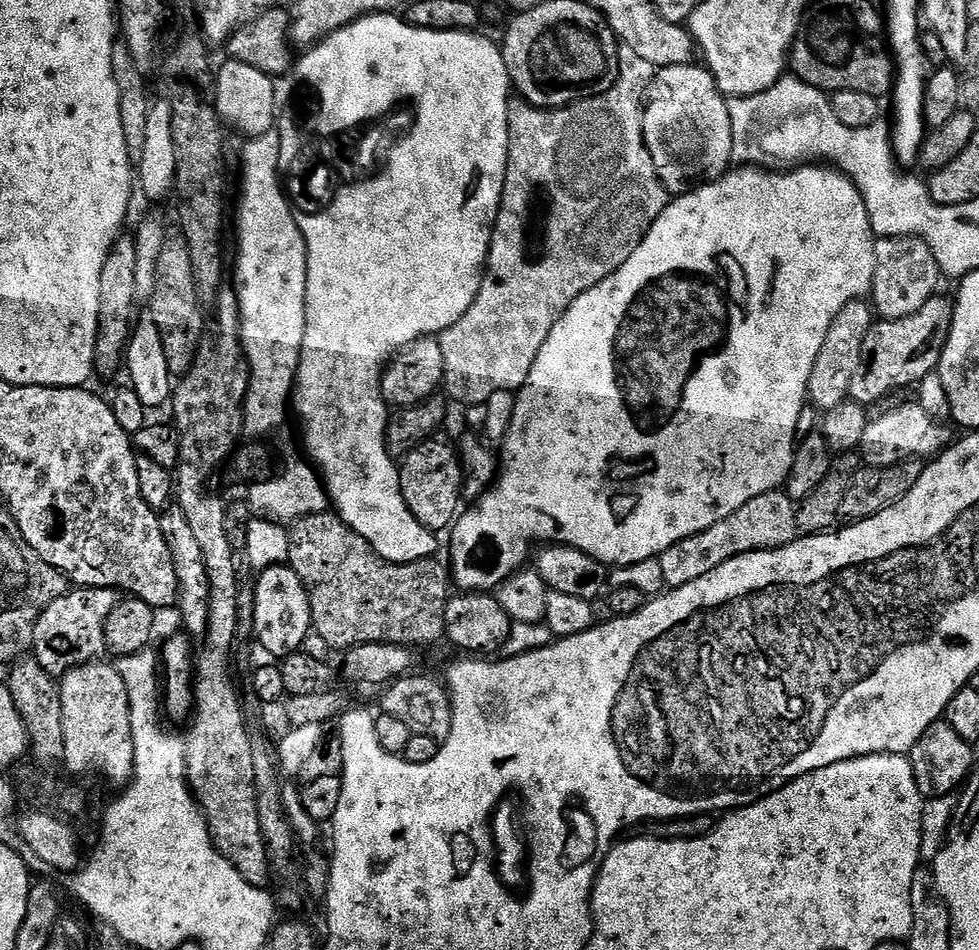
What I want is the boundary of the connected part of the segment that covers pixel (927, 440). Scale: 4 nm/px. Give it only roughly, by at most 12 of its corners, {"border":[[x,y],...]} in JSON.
{"border":[[909,402],[869,419],[858,455],[870,468],[932,458],[945,425]]}

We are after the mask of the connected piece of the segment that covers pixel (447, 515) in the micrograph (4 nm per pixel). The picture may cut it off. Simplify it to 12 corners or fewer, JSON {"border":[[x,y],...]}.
{"border":[[440,439],[399,465],[414,518],[433,534],[461,511],[464,466]]}

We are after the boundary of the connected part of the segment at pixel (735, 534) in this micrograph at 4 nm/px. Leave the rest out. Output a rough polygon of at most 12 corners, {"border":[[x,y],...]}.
{"border":[[787,491],[750,498],[730,518],[660,555],[669,589],[751,552],[797,539]]}

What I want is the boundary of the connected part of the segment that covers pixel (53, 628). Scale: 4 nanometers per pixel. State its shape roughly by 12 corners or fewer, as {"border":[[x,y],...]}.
{"border":[[76,586],[46,606],[34,658],[51,676],[105,655],[114,588]]}

